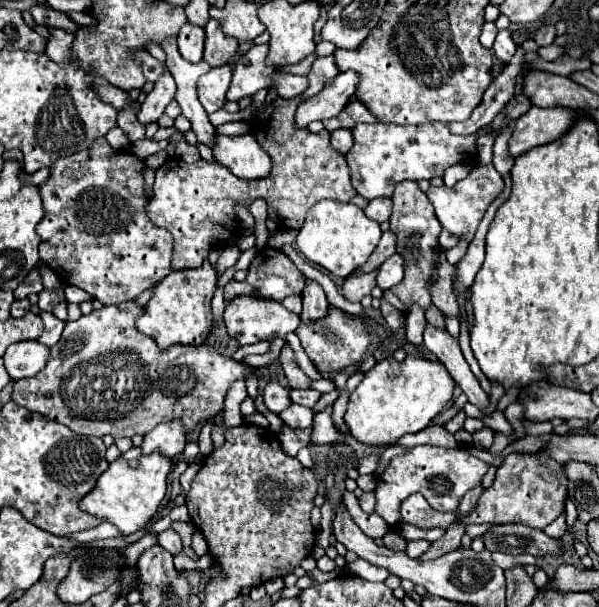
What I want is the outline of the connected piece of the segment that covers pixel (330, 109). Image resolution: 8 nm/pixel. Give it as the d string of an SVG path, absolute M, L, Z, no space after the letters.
M353 72L337 74L337 78L327 84L319 94L313 98L301 100L295 114L295 126L307 128L313 120L327 120L341 112L341 108L349 102L349 98L355 94L357 78Z

